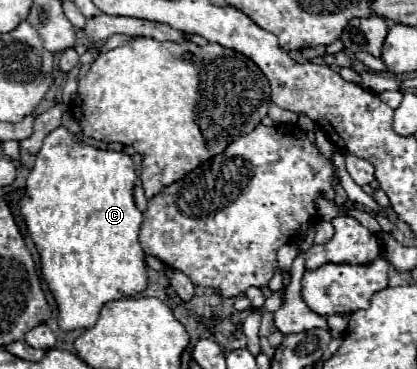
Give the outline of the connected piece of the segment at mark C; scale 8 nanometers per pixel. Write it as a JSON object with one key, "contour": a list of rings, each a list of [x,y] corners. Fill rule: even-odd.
{"contour":[[[64,126],[52,130],[36,154],[36,164],[26,184],[26,198],[20,200],[20,212],[40,254],[42,276],[58,304],[58,326],[66,332],[94,326],[106,302],[134,296],[148,286],[144,252],[138,242],[142,212],[134,204],[134,180],[134,162],[128,154],[88,146]]]}

